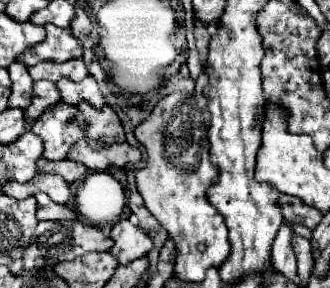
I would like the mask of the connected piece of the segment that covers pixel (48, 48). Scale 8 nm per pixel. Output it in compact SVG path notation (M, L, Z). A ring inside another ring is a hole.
M45 25L45 29L47 29L45 41L27 49L19 57L21 63L31 67L41 61L69 61L81 57L83 47L79 45L79 39L71 33L71 29L59 29L57 25Z

